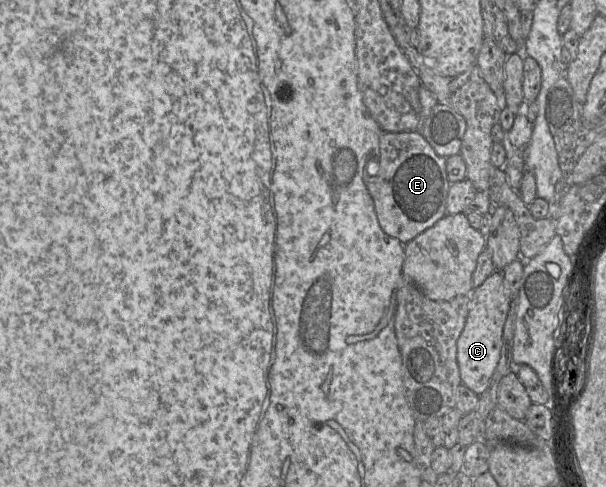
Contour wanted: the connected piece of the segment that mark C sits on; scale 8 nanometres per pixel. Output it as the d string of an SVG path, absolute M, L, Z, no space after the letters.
M502 271L492 273L469 295L468 316L457 340L457 363L461 383L477 395L489 386L499 362L503 329L510 308L510 292L504 287Z

